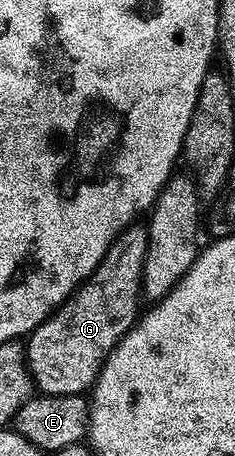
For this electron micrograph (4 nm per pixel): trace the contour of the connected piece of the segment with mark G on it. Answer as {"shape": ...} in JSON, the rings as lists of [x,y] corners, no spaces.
{"shape":[[[129,226],[108,248],[104,260],[86,281],[71,294],[59,310],[44,320],[25,339],[26,366],[33,385],[43,395],[81,394],[93,387],[94,381],[119,340],[134,326],[139,317],[138,302],[142,290],[142,269],[148,248],[147,227]]]}

